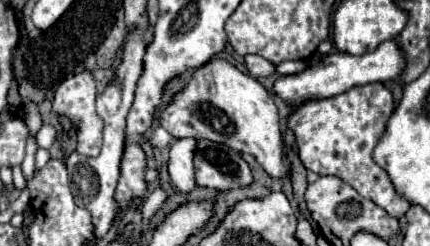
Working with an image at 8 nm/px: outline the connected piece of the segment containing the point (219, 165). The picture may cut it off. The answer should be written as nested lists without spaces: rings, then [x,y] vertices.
[[[199,139],[193,163],[197,185],[201,187],[227,191],[251,183],[249,165],[235,149],[223,143]]]

